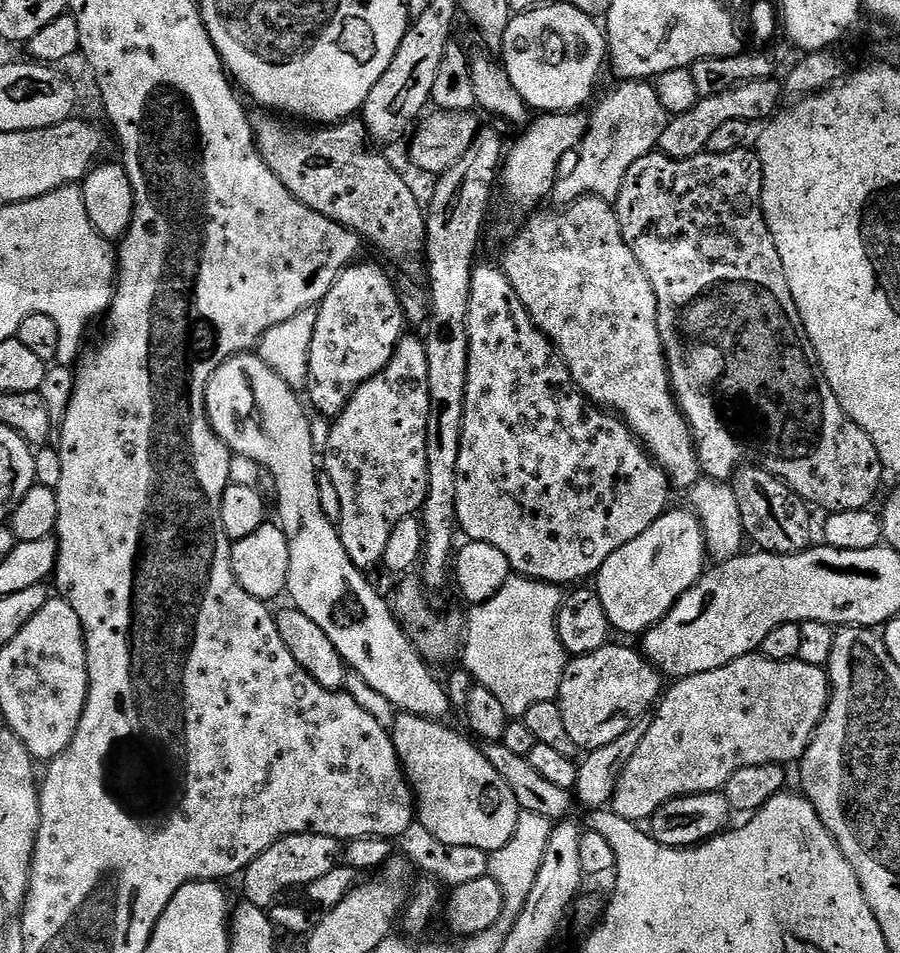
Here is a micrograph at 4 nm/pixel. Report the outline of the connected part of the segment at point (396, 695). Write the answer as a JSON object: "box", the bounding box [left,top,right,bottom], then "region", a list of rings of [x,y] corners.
{"box":[206,354,454,722],"region":[[[259,354],[232,356],[210,378],[206,394],[206,410],[212,429],[222,438],[222,442],[236,456],[245,456],[260,465],[276,479],[276,504],[280,507],[278,523],[282,534],[286,534],[286,542],[290,542],[290,574],[288,575],[288,591],[286,593],[291,607],[302,610],[306,618],[310,618],[322,631],[326,638],[334,642],[334,650],[344,660],[351,671],[357,672],[366,680],[366,685],[378,690],[400,714],[421,716],[437,722],[447,721],[448,715],[454,712],[448,689],[432,677],[433,669],[420,651],[412,645],[410,638],[404,633],[393,605],[384,601],[384,596],[367,580],[365,573],[354,562],[350,562],[350,554],[346,554],[346,546],[342,546],[339,527],[328,519],[322,510],[322,498],[318,498],[318,457],[311,448],[311,419],[304,413],[300,405],[297,389],[290,387],[266,362],[262,362]]]}

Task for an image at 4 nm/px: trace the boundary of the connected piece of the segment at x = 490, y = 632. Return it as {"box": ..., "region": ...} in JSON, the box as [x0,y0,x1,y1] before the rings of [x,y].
{"box":[462,575,570,718],"region":[[[511,575],[507,582],[486,602],[469,607],[466,623],[462,628],[462,667],[472,675],[479,687],[490,690],[510,718],[522,718],[530,706],[538,702],[550,702],[560,695],[562,674],[570,659],[562,646],[556,629],[556,619],[565,593],[559,584],[547,584],[541,580],[531,580],[529,576]]]}

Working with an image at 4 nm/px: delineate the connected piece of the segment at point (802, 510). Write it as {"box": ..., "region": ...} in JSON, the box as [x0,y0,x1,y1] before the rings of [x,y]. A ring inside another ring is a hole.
{"box":[732,466,813,556],"region":[[[741,466],[732,477],[732,489],[738,497],[738,507],[742,510],[742,526],[745,537],[752,540],[761,552],[773,552],[783,556],[793,556],[813,547],[812,516],[809,505],[785,480],[779,480],[765,468]]]}

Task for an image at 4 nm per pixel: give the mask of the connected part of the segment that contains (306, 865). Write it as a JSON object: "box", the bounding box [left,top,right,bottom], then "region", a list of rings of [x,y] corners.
{"box":[243,832,342,910],"region":[[[309,832],[283,836],[278,842],[274,842],[274,846],[262,850],[262,854],[258,854],[258,858],[254,858],[254,862],[250,862],[244,869],[243,899],[250,901],[253,908],[268,910],[281,899],[279,896],[283,892],[288,892],[291,888],[307,889],[308,885],[318,882],[318,878],[330,874],[330,870],[337,868],[341,860],[342,844],[334,838]]]}

